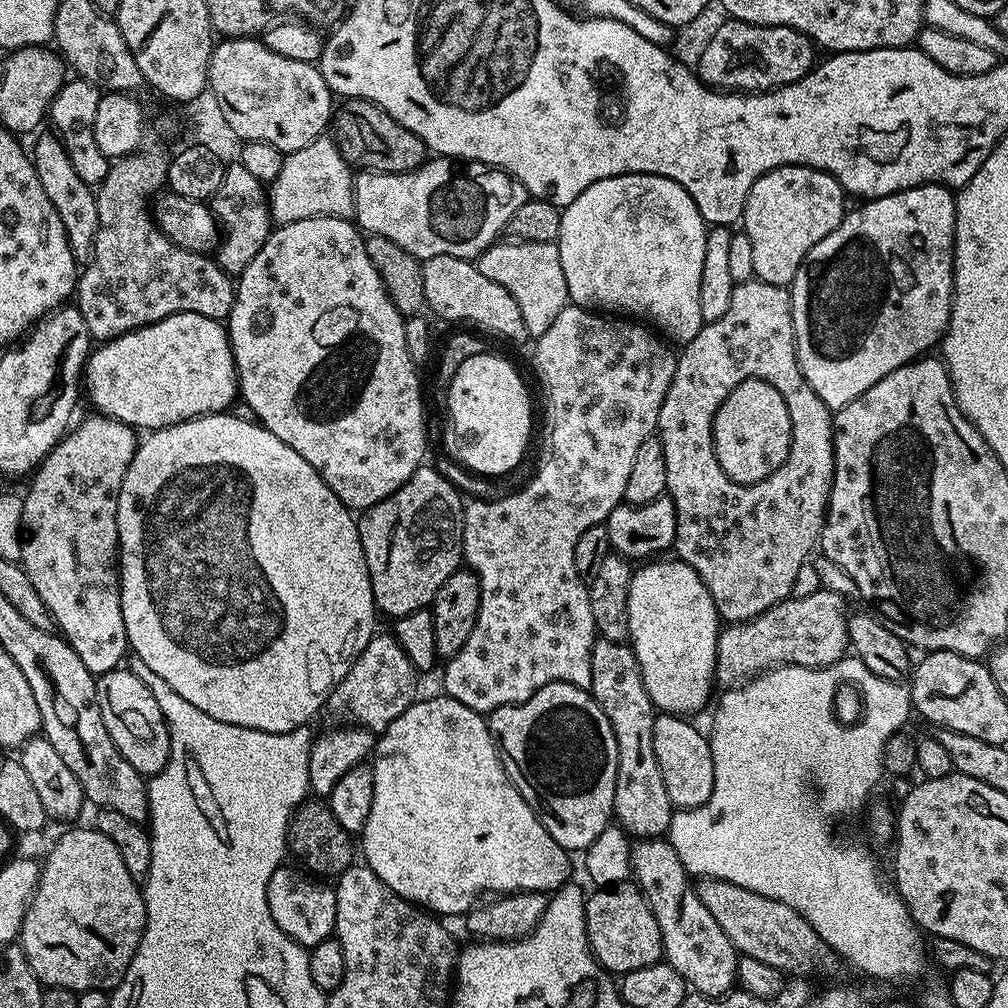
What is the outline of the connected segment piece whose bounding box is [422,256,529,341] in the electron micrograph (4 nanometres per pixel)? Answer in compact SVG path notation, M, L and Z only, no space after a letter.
M435 256L423 261L422 286L426 290L424 299L427 311L433 317L441 316L444 320L465 320L468 324L477 324L480 328L489 328L492 332L497 332L500 336L505 336L508 340L529 339L526 330L526 322L522 322L522 310L518 310L518 302L510 298L510 294L498 282L490 282L486 274L482 274L476 269L472 260L459 260L456 256Z

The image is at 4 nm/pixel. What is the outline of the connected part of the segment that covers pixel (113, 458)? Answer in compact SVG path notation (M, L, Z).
M91 415L80 425L77 423L53 446L35 469L36 477L28 492L23 493L20 560L30 582L34 582L34 590L42 594L42 602L46 602L56 620L59 635L67 640L78 658L82 658L82 666L86 666L86 670L103 674L117 671L130 648L120 601L118 498L126 470L138 447L138 432L121 420Z

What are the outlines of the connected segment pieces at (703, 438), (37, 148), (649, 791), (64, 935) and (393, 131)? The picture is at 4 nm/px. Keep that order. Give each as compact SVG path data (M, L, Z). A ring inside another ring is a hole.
M755 278L736 284L730 294L726 314L705 324L683 348L684 353L679 353L674 378L656 423L662 450L666 454L666 494L674 502L678 518L674 552L695 570L698 578L702 578L706 590L710 590L710 598L714 598L721 621L737 624L789 599L798 570L802 570L802 566L809 563L810 557L817 551L824 513L828 510L828 495L832 489L833 413L824 405L822 398L814 394L796 361L792 293L785 285ZM747 379L761 379L782 394L790 414L790 430L794 430L796 438L794 442L789 442L789 456L782 466L756 488L740 486L736 478L726 476L715 457L712 443L715 412L730 392Z
M59 135L35 137L36 145L30 148L30 159L36 168L38 182L42 182L42 190L46 190L46 198L58 210L62 218L62 226L66 230L66 238L70 242L72 252L77 261L84 262L91 257L92 243L98 230L98 206L95 191L84 181L75 169L72 154L65 141Z
M597 638L592 647L592 687L590 691L602 706L602 710L614 730L614 738L618 742L618 774L614 794L615 819L618 821L619 827L627 830L633 837L663 837L668 831L669 822L672 821L674 806L668 800L666 782L662 782L662 770L658 770L658 762L654 754L654 722L658 712L652 699L648 696L644 679L640 677L640 667L636 656L627 643Z
M95 827L72 828L53 846L52 853L45 860L42 860L40 880L36 883L36 890L32 893L32 899L28 902L28 909L24 911L24 921L20 927L18 943L24 949L26 958L34 970L34 974L40 979L41 985L47 986L53 984L54 986L62 986L77 994L91 988L115 990L124 981L126 970L130 966L130 962L142 942L144 923L147 917L146 906L144 905L144 893L141 885L132 877L130 870L126 870L125 864L122 863L122 854L118 850L118 846L114 846L114 842L110 842L110 838L106 838L106 834L97 832Z
M348 98L335 109L330 121L330 137L342 158L353 169L365 172L412 172L426 160L424 140L418 138L402 122L395 120L386 110L368 100Z

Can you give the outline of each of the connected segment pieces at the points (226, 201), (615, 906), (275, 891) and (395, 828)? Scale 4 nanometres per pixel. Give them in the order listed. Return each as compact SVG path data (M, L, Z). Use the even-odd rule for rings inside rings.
M229 163L224 170L222 186L212 195L210 207L222 229L222 250L215 253L214 259L223 272L233 278L239 277L272 233L274 221L269 208L269 189L265 181L254 178L246 166Z
M621 882L611 886L600 886L596 893L587 897L584 913L588 945L601 968L612 974L623 974L638 970L642 966L661 963L664 954L662 934L654 918L652 908L644 893L632 882Z
M283 864L276 868L267 883L267 905L270 906L271 917L281 930L294 941L304 947L312 947L329 939L335 933L337 916L337 896L331 886L323 886L323 881L314 883L304 880L305 873L301 869L288 868Z
M439 694L440 696L432 696L429 700L423 700L423 698L417 699L407 710L402 714L398 714L398 718L394 718L394 722L390 722L390 726L384 732L379 733L376 746L374 749L374 759L371 761L372 773L374 774L374 802L372 803L372 809L370 810L370 818L366 818L366 826L362 833L362 839L364 839L364 856L366 859L367 867L374 870L374 874L378 874L378 878L382 878L382 882L386 882L386 886L390 886L390 890L394 890L398 896L401 896L404 900L408 900L411 904L417 905L429 913L435 914L437 917L445 918L444 916L460 916L463 917L465 913L469 911L477 903L476 900L480 896L480 892L492 892L488 894L507 894L509 892L542 892L545 894L551 893L553 890L559 890L564 887L568 876L568 856L569 853L558 842L554 842L554 838L550 838L550 834L542 826L542 822L534 814L534 810L530 805L522 798L522 794L518 794L518 790L510 782L510 778L506 774L506 770L502 766L500 761L500 755L496 753L496 747L492 741L492 735L488 729L488 721L483 715L474 710L470 710L466 706L462 706L462 702L453 700L451 696L447 694Z

